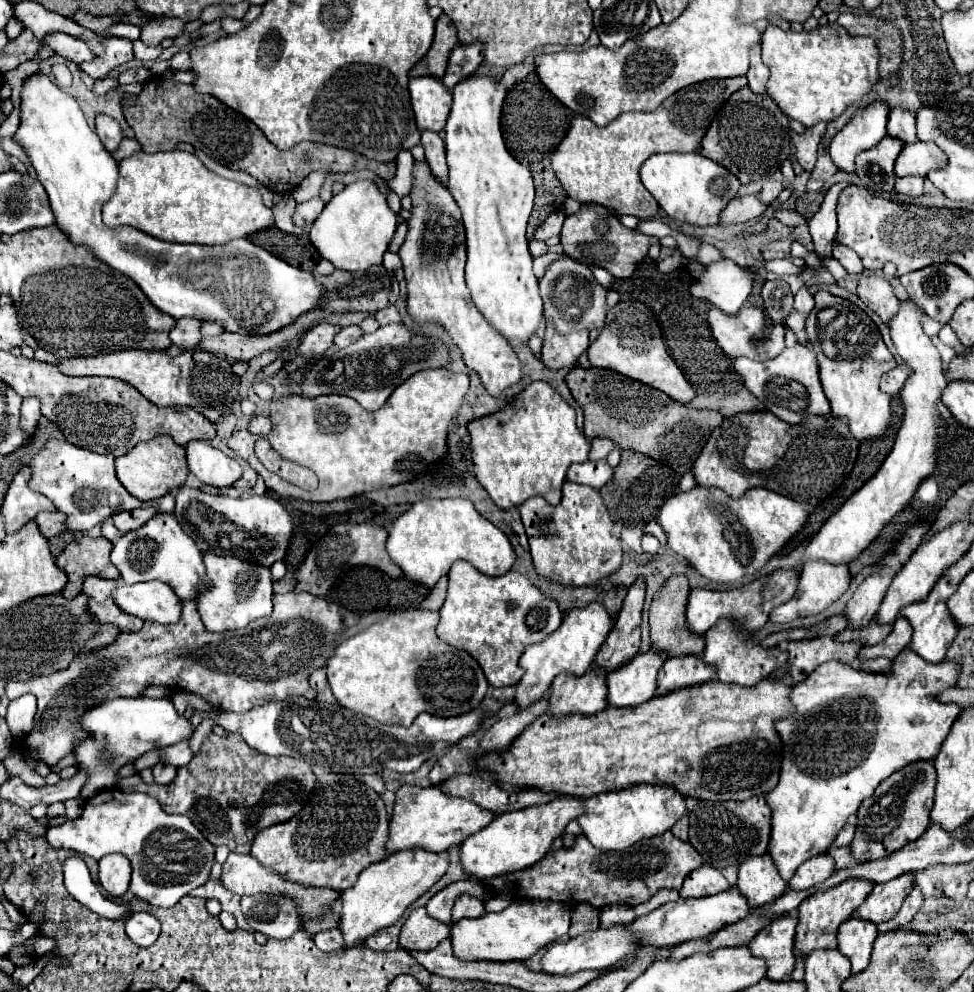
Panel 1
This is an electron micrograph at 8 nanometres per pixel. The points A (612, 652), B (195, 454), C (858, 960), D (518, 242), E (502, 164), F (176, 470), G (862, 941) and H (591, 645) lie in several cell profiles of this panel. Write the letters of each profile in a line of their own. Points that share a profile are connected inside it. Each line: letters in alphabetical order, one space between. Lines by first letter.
A
B
C G
D E
F
H

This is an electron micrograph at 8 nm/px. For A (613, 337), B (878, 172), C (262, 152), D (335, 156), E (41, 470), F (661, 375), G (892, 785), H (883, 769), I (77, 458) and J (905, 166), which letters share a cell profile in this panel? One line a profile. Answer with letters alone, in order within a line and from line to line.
A F
B
C D
E I
G
H
J

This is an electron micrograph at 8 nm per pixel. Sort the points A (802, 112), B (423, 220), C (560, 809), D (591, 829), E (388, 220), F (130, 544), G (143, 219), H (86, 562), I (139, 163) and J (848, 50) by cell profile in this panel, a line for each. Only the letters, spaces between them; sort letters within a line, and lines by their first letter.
A J
B
C
D
E
F
G I
H

